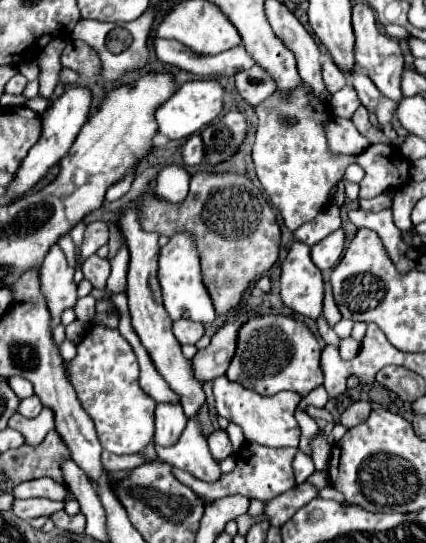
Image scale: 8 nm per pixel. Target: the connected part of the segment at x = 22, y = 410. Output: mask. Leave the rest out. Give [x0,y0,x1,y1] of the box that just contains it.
[18,396,42,418]

